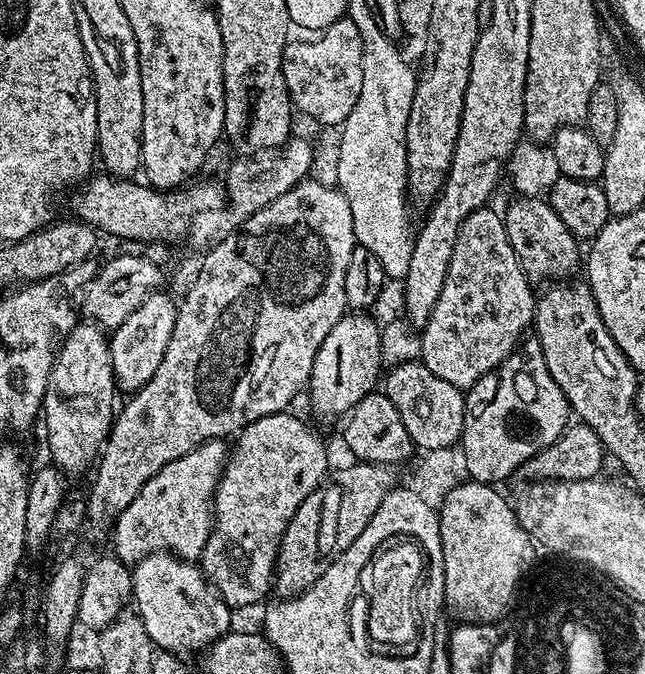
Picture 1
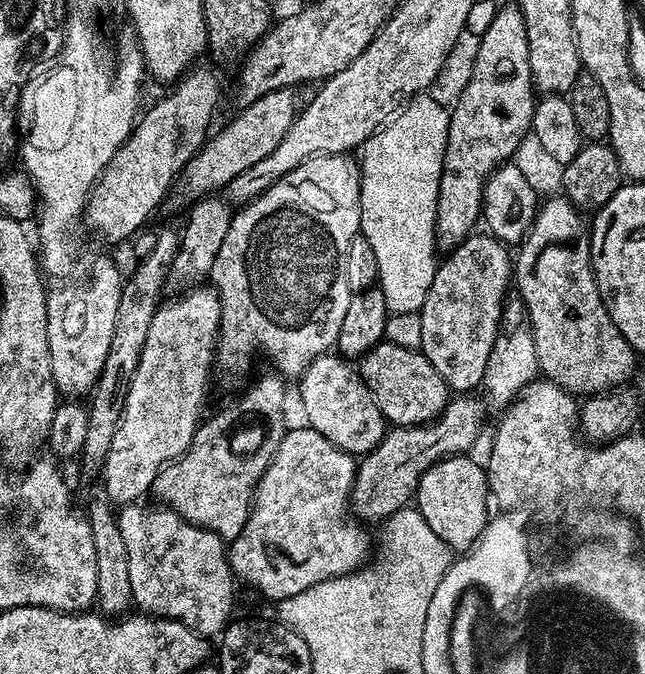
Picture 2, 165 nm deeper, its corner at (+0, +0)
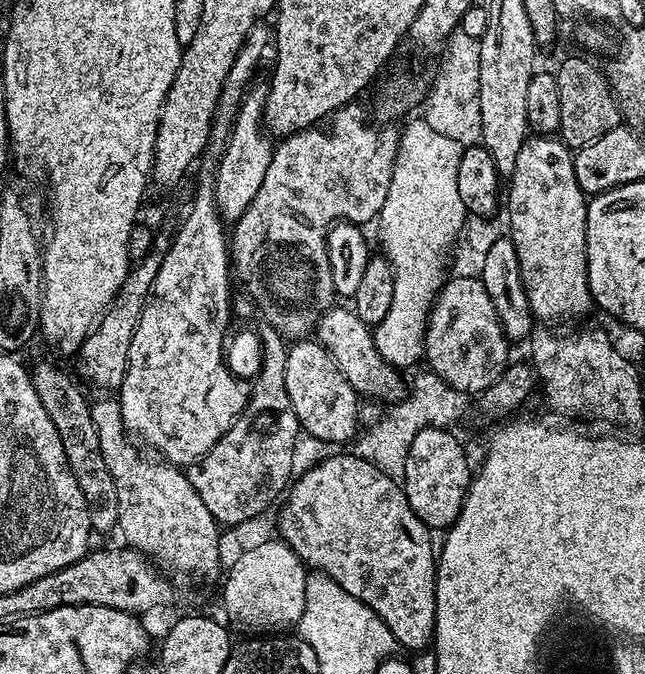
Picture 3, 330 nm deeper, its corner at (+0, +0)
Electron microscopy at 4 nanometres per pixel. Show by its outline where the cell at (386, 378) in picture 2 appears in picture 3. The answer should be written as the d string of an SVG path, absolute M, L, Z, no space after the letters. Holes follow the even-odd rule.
M333 306L320 318L320 323L314 329L315 339L322 347L332 355L332 361L342 370L346 382L361 397L373 396L376 400L392 400L399 402L406 396L406 380L400 376L401 373L393 364L387 364L378 354L374 346L374 338L370 331L370 325L362 322L358 314L351 307ZM400 375L400 376L399 376Z

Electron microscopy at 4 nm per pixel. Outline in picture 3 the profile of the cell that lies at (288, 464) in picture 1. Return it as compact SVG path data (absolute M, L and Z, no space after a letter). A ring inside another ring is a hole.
M355 454L328 456L321 464L316 464L313 468L306 469L299 476L300 473L295 477L291 487L287 489L286 499L283 501L283 504L285 503L284 509L281 510L280 514L278 513L279 539L288 544L294 554L309 569L325 572L331 580L338 582L338 586L342 586L342 590L346 590L346 594L354 594L354 598L358 598L363 604L370 606L370 610L374 610L374 614L378 614L378 618L382 618L382 622L386 622L386 626L394 634L397 645L402 648L424 648L428 644L429 647L433 643L436 631L436 566L438 556L434 548L432 552L433 533L428 525L422 522L422 518L418 518L418 514L414 514L414 510L410 510L410 502L404 497L403 487L397 481L387 477L386 474L382 474L382 471L378 470L377 466L364 461L362 457Z

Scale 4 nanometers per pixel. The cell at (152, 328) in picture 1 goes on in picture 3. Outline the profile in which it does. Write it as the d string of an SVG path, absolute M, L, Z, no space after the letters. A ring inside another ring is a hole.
M249 87L244 93L244 100L232 123L232 133L226 142L226 150L220 155L220 166L216 171L216 205L221 220L225 222L235 222L242 218L242 214L246 214L250 202L254 202L254 194L258 194L266 178L266 166L270 166L274 140L266 131L264 122L268 89L256 87Z

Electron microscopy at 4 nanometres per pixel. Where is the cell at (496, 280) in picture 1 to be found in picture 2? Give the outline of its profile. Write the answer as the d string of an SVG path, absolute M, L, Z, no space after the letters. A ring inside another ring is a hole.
M483 235L468 236L453 252L443 257L434 274L434 282L430 282L430 294L426 294L426 302L419 310L422 324L419 351L424 353L430 366L438 370L442 382L446 382L448 389L456 394L472 394L483 385L486 361L490 359L490 350L494 350L498 322L514 280L514 260L509 249L495 236Z

